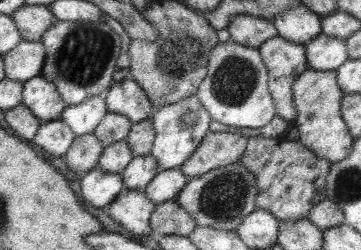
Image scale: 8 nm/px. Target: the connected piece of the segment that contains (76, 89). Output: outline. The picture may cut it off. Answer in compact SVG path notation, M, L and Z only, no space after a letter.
M54 20L40 41L45 53L40 76L53 83L66 106L103 95L112 85L114 66L120 54L120 38L107 23Z

